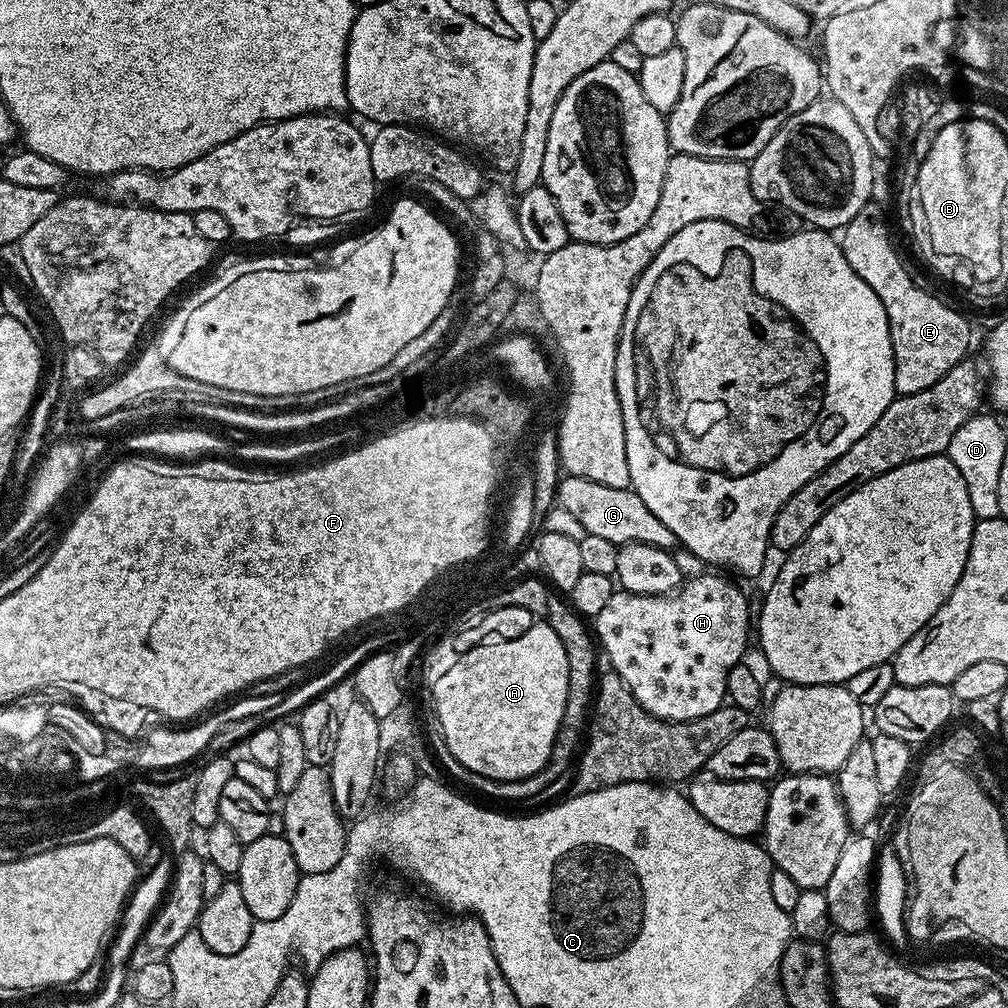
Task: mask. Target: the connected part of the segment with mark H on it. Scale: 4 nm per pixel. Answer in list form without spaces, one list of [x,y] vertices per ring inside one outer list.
[[[705,574],[702,576],[693,576],[691,578],[685,579],[681,587],[677,588],[675,592],[666,595],[666,596],[647,596],[646,594],[634,594],[633,592],[626,592],[623,590],[613,591],[612,597],[610,598],[610,602],[606,602],[606,607],[602,609],[596,617],[594,617],[594,636],[598,641],[599,647],[602,649],[603,655],[604,652],[608,655],[608,660],[610,663],[611,671],[616,672],[621,678],[622,682],[626,682],[626,686],[630,690],[630,694],[634,694],[634,698],[642,705],[642,707],[650,713],[651,716],[657,716],[659,720],[693,720],[694,718],[702,718],[706,714],[710,714],[714,710],[718,710],[720,705],[725,703],[727,694],[728,694],[728,675],[730,674],[730,670],[735,664],[741,663],[745,659],[744,651],[748,648],[748,600],[744,597],[744,592],[739,588],[736,584],[731,584],[730,581],[727,580],[729,577],[724,574],[716,574],[720,576],[711,576],[711,574]]]

